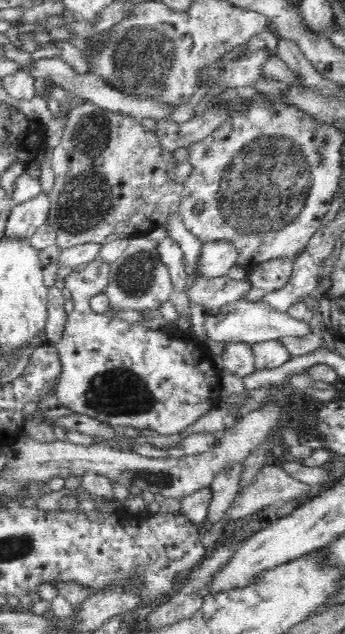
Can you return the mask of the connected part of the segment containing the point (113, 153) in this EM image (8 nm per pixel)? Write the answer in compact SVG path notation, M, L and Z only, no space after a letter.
M83 101L83 103L73 107L67 113L66 124L61 138L61 143L50 149L49 162L55 172L53 191L49 193L50 210L46 219L53 229L56 231L56 245L63 251L64 249L73 247L77 244L98 243L103 246L115 239L133 239L137 236L145 236L156 227L162 227L164 219L171 213L178 211L180 195L182 192L182 184L171 180L169 171L177 167L177 163L173 162L173 156L167 154L165 149L159 145L157 136L147 129L143 128L141 121L132 115L123 115L114 111L106 110L94 103Z

